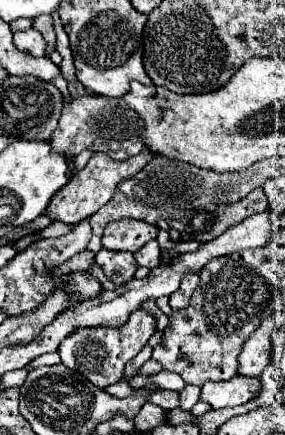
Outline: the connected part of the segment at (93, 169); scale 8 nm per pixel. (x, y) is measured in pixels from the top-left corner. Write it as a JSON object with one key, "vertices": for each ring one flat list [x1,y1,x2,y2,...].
{"vertices":[[141,151,139,155,127,157,125,161,113,161,113,159,109,159,107,155,103,155,103,153,95,153,95,155,89,159,87,167,85,167,83,171,75,173,75,175,69,179,69,183,67,183,61,191,57,191,57,193,53,195,53,199,49,201,49,205,47,205,47,209,45,209,45,215,47,215,51,221,63,221,63,223,67,223,67,225,77,225,81,219,87,219,87,217,91,217,95,211,99,211,99,209,113,197,117,185,119,185,123,179,133,177,137,171,141,171,141,169,147,165,149,159,153,159,153,153,149,153,149,151]]}

